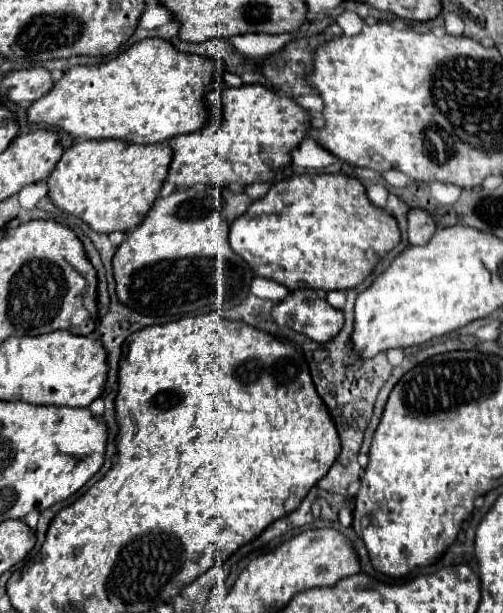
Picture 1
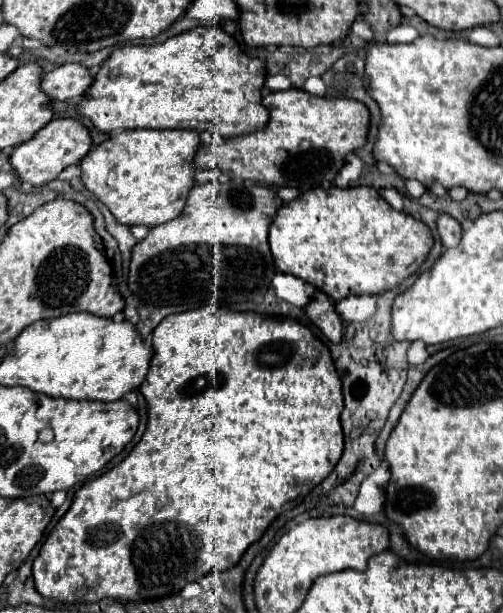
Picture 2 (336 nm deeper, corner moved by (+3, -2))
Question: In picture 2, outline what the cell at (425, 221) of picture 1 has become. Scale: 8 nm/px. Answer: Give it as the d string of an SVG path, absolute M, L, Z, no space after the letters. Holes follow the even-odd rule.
M439 213L437 219L437 231L439 231L439 239L443 243L443 247L455 247L461 239L461 225L447 213Z

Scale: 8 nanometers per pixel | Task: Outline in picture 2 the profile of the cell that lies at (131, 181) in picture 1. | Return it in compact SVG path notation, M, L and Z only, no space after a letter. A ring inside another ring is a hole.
M133 129L109 137L91 149L79 163L81 183L89 189L121 225L155 227L175 219L193 187L193 157L199 133L187 129Z

